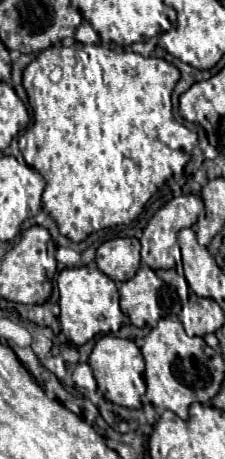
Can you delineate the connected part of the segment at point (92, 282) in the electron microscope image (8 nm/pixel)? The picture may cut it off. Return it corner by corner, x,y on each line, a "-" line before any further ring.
94,264
80,268
66,268
58,276
60,290
60,326
62,334
76,346
86,344
96,334
118,334
124,314
118,306
118,288
116,284
102,274

